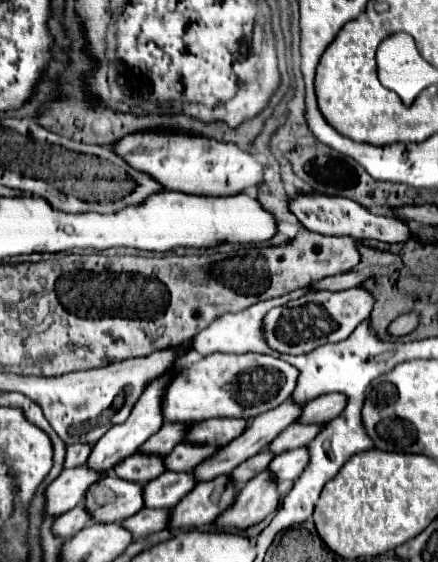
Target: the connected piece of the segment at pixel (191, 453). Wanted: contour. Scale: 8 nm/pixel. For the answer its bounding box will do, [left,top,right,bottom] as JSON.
[164,443,214,473]

